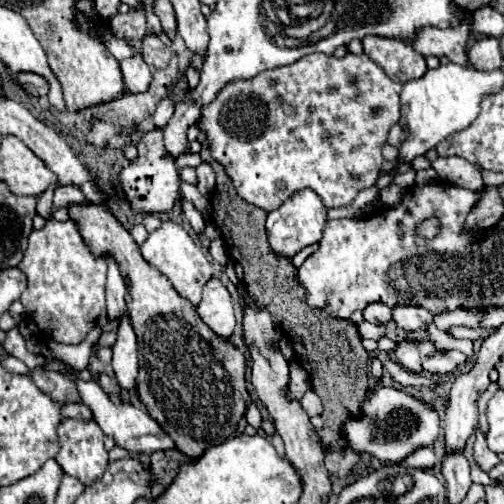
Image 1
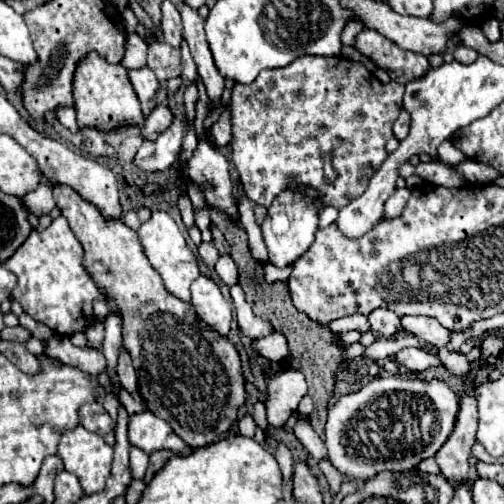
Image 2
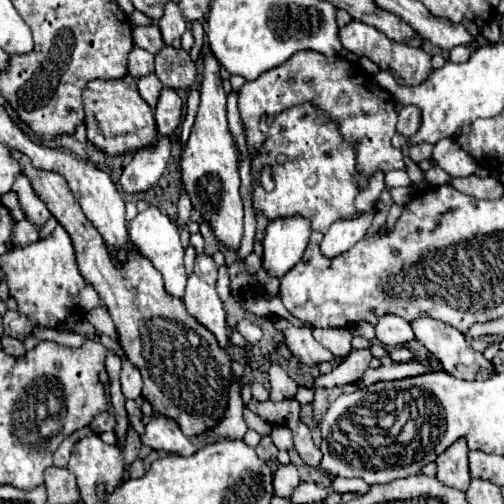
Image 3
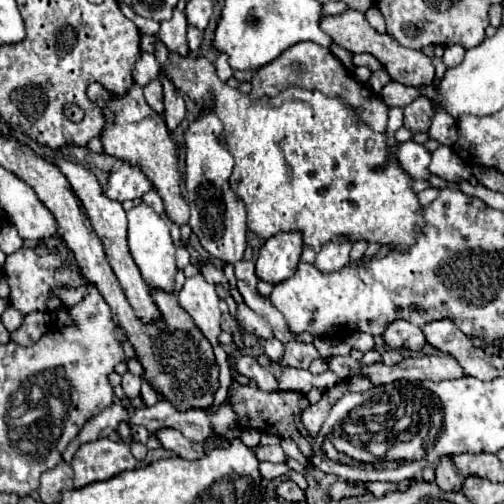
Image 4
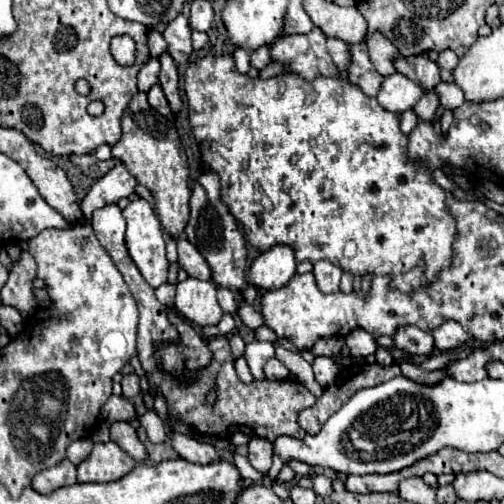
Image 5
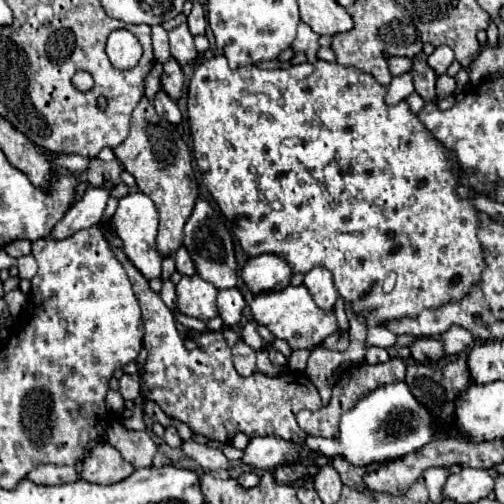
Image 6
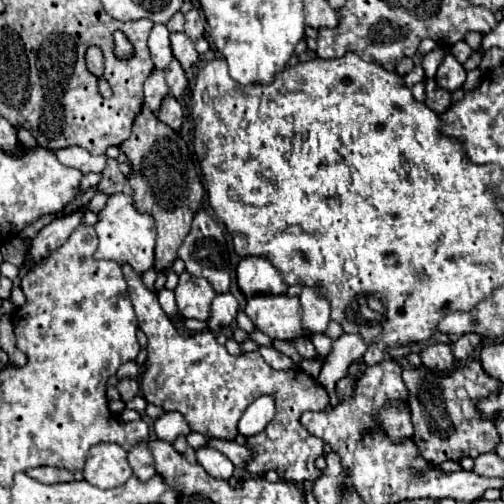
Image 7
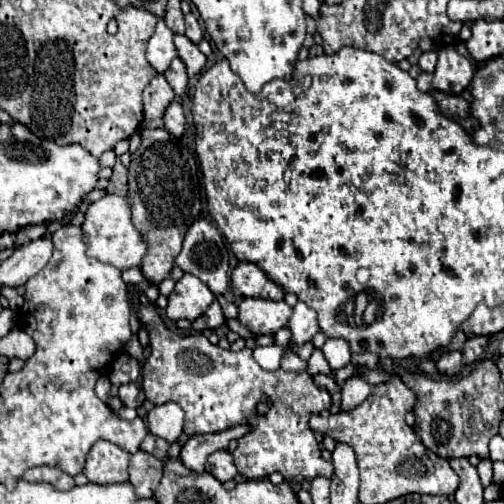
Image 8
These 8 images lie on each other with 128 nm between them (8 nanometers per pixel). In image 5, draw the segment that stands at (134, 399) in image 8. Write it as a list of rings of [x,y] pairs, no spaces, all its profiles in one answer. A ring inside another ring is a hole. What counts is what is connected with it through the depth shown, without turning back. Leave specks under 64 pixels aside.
[[[128,374],[122,378],[122,394],[126,398],[134,398],[140,394],[140,378],[138,374]]]

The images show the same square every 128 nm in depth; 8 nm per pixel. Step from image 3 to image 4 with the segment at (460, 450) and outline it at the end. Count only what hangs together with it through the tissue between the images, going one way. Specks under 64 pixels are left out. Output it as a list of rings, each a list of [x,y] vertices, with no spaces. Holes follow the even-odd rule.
[[[450,456],[440,458],[440,462],[436,464],[436,484],[438,484],[438,488],[446,490],[446,492],[458,492],[462,488],[462,480],[464,478],[456,472]]]

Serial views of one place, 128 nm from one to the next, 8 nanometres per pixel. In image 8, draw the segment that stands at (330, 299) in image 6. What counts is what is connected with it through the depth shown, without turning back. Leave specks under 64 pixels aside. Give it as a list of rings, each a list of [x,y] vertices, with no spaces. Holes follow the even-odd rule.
[[[298,302],[294,306],[294,312],[292,312],[286,327],[292,334],[292,341],[297,341],[293,345],[303,345],[310,342],[318,332],[316,312],[310,310],[304,302]]]

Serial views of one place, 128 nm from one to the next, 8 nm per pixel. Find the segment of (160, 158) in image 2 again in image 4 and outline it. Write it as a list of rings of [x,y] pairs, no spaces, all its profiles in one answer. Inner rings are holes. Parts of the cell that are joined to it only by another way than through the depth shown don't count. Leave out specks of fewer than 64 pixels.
[[[120,164],[118,170],[110,172],[108,178],[108,188],[104,190],[104,194],[110,200],[134,200],[134,198],[142,198],[142,194],[146,194],[148,190],[152,190],[150,180],[140,172],[140,168],[134,168],[130,164]]]

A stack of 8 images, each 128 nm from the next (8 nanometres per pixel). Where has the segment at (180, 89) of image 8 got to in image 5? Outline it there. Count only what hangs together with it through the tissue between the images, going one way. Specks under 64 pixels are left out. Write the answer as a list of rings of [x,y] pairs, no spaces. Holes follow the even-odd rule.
[[[164,52],[160,56],[160,64],[162,64],[162,70],[160,70],[160,86],[170,102],[170,108],[174,112],[178,112],[182,108],[182,100],[180,100],[180,78],[178,78],[178,68],[176,68],[176,62],[172,60],[172,56],[168,52]]]

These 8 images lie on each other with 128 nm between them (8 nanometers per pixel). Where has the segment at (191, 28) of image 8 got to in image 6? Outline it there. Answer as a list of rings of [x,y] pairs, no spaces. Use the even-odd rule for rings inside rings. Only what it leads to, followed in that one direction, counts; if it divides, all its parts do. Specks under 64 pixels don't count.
[[[194,2],[194,8],[188,14],[188,28],[190,28],[192,36],[204,34],[204,30],[206,30],[206,16],[204,16],[204,8],[200,2]]]

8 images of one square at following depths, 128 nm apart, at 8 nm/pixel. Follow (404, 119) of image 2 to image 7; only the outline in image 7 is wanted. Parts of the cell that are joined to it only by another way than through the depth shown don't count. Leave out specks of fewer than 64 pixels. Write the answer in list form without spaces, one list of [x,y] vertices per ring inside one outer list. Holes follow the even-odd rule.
[[[446,52],[446,56],[444,56],[444,60],[442,60],[442,64],[440,64],[434,80],[440,84],[440,88],[444,88],[448,92],[454,92],[454,90],[462,88],[462,84],[466,80],[466,70],[454,58],[452,52]]]

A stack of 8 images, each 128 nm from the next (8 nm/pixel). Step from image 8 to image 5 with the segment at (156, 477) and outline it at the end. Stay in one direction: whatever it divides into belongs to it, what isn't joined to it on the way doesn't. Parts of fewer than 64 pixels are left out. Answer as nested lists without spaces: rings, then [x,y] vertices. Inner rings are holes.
[[[114,422],[110,426],[110,440],[120,444],[120,448],[124,448],[124,452],[128,452],[128,456],[132,456],[136,462],[148,460],[146,446],[138,440],[136,430],[128,422]]]

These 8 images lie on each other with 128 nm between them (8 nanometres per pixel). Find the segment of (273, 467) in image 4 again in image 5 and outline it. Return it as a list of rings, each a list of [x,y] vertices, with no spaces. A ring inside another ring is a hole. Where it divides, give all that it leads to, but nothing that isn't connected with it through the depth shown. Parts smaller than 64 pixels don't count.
[[[254,436],[250,440],[250,446],[248,446],[248,462],[258,470],[258,472],[268,472],[270,466],[272,466],[272,446],[268,440],[264,438],[258,438]]]

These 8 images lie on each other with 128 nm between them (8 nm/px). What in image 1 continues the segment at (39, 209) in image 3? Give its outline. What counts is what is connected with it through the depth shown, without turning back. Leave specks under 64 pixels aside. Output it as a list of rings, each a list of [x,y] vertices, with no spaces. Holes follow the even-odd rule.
[[[60,186],[60,188],[56,188],[56,192],[54,192],[54,206],[62,208],[62,206],[68,206],[70,202],[84,204],[86,200],[84,200],[84,194],[76,186]]]

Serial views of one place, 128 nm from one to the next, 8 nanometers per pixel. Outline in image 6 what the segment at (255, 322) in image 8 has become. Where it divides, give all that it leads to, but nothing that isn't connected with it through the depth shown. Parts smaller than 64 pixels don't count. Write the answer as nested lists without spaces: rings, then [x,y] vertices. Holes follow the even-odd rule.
[[[288,286],[280,292],[258,294],[250,304],[250,312],[258,324],[264,324],[276,338],[286,340],[292,348],[310,350],[338,330],[334,312],[322,312],[304,286]]]

